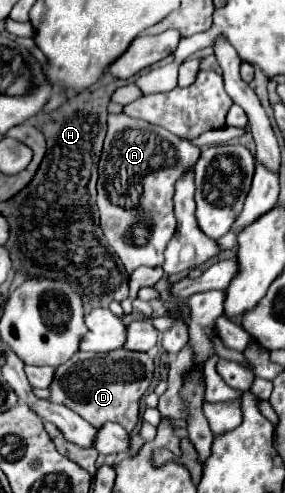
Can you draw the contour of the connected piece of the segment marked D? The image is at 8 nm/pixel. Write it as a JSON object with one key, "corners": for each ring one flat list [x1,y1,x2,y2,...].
{"corners":[[115,349,113,353,75,353,67,363,57,367,55,379,51,383,51,401,67,405,75,413,79,413,85,421,89,421,93,427,101,427,107,421,119,423,127,433,133,431,137,417,139,417,139,401,147,393,151,381,155,375,155,363,147,353,127,351,127,349]]}

